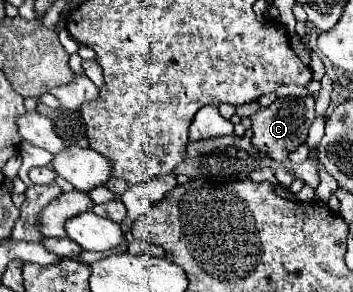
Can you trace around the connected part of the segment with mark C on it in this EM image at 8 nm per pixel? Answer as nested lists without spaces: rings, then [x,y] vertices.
[[[312,94],[276,98],[276,102],[272,106],[260,108],[252,116],[252,132],[254,132],[252,142],[256,148],[266,152],[272,160],[284,162],[284,160],[288,160],[288,154],[296,146],[300,146],[300,142],[306,140],[314,118],[316,118],[316,110],[314,110],[314,96]]]

